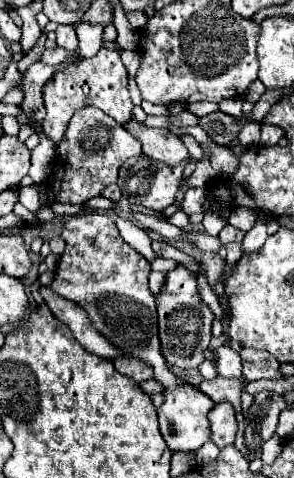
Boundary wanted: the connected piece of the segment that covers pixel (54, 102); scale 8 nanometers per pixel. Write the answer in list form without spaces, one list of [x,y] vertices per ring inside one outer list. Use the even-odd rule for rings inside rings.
[[[101,47],[99,53],[95,57],[83,59],[79,63],[73,63],[65,69],[61,69],[47,85],[45,85],[45,97],[43,97],[47,115],[43,119],[43,131],[47,133],[49,139],[53,139],[55,143],[61,141],[65,127],[69,123],[69,119],[73,117],[75,111],[93,105],[97,109],[101,109],[103,113],[111,115],[117,123],[125,125],[131,119],[131,97],[127,91],[127,71],[121,63],[119,51],[117,49],[109,49],[109,47]]]

